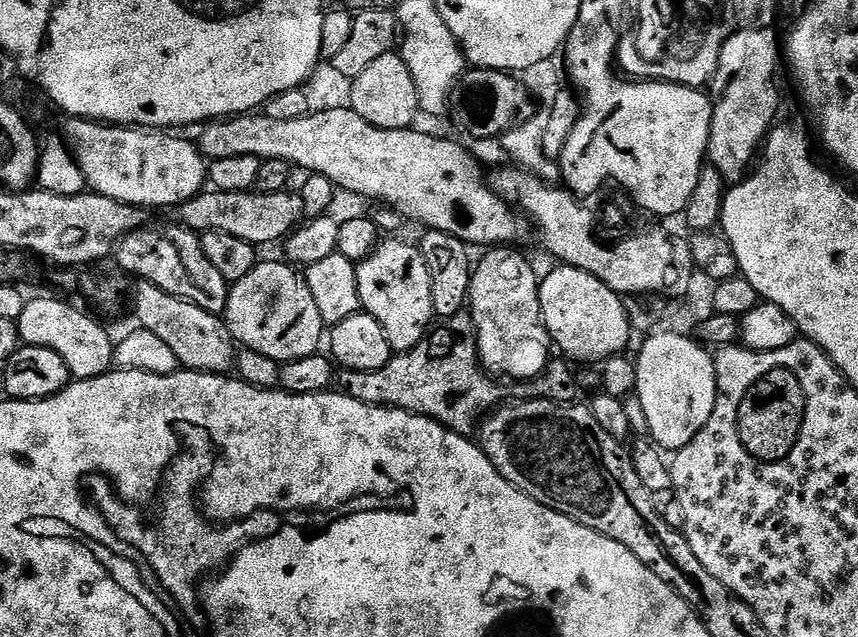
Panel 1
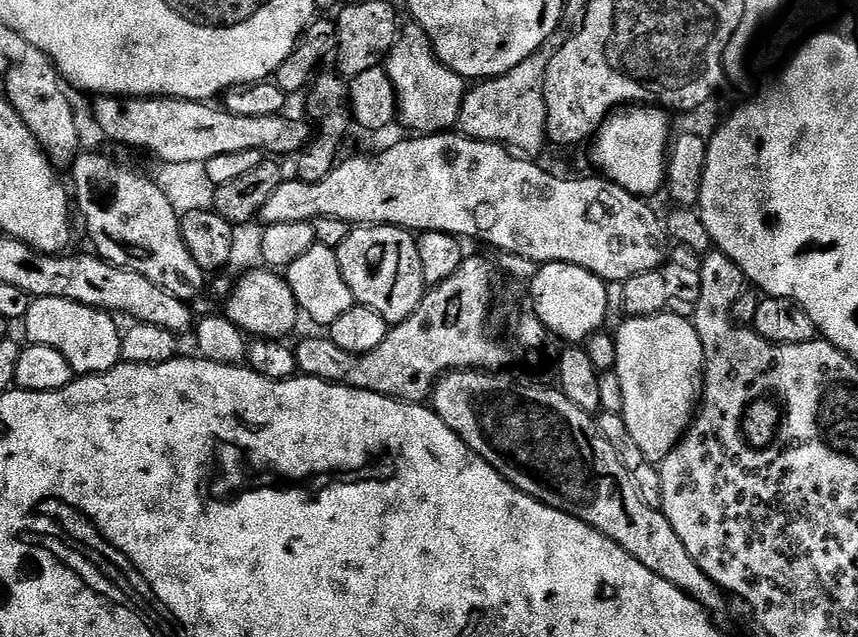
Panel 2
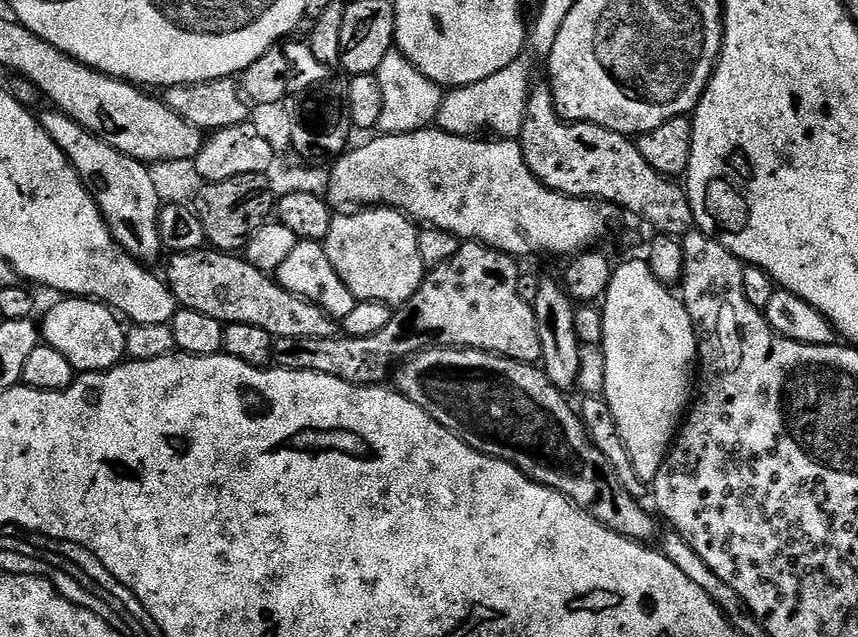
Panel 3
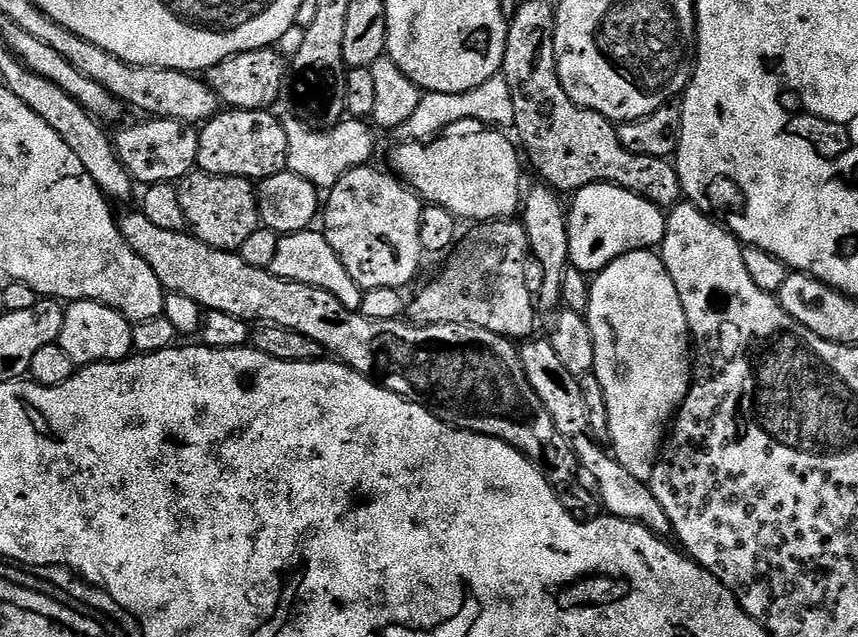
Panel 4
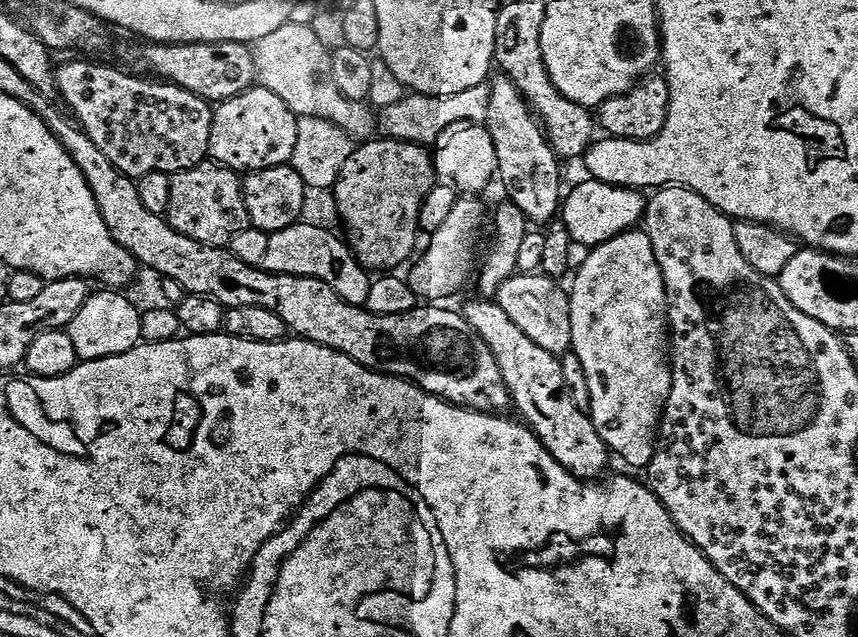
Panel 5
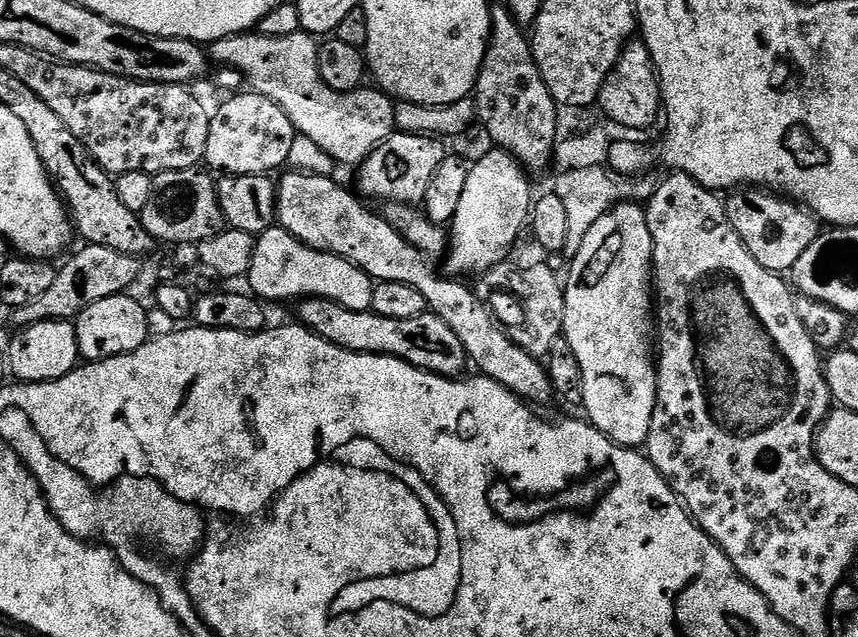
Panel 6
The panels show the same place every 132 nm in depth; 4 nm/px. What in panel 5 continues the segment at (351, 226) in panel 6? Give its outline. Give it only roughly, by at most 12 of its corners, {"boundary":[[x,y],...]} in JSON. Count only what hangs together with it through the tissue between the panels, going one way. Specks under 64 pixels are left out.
{"boundary":[[495,299],[462,315],[490,346],[511,403],[571,476],[599,481],[610,453],[578,410],[561,357]]}

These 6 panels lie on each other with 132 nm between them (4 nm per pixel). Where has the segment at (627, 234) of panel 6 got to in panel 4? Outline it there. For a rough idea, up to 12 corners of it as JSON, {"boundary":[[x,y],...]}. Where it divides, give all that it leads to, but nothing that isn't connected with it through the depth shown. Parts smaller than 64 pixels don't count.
{"boundary":[[652,250],[597,272],[586,319],[610,451],[648,482],[693,385]]}

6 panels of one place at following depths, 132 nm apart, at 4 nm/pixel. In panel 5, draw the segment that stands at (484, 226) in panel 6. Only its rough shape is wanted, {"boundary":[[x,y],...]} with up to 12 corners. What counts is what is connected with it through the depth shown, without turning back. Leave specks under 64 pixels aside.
{"boundary":[[457,199],[407,269],[417,299],[458,295],[478,268],[483,199]]}

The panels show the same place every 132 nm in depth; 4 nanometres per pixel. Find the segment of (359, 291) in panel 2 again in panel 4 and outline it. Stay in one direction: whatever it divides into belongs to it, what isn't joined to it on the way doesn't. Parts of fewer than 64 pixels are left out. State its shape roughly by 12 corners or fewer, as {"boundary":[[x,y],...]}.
{"boundary":[[391,171],[327,189],[322,231],[361,290],[407,289],[425,210]]}

